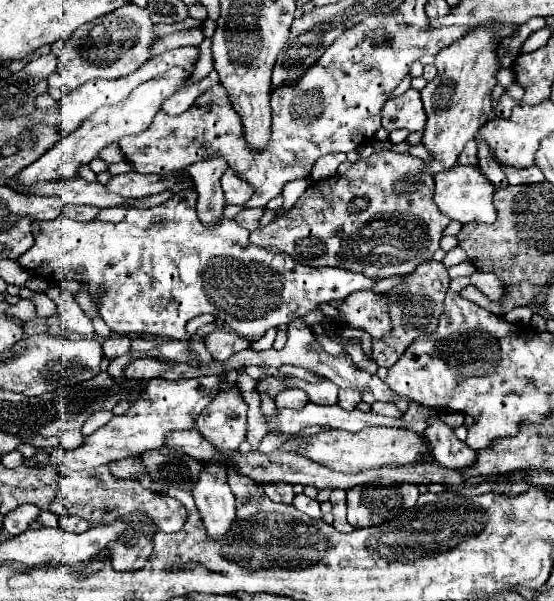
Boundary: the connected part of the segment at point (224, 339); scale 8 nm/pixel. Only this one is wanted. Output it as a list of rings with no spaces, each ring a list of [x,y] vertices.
[[[217,330],[212,332],[211,336],[205,338],[205,346],[207,346],[207,350],[211,352],[211,356],[213,356],[215,360],[225,362],[225,360],[229,360],[233,354],[249,348],[251,344],[235,332]]]

